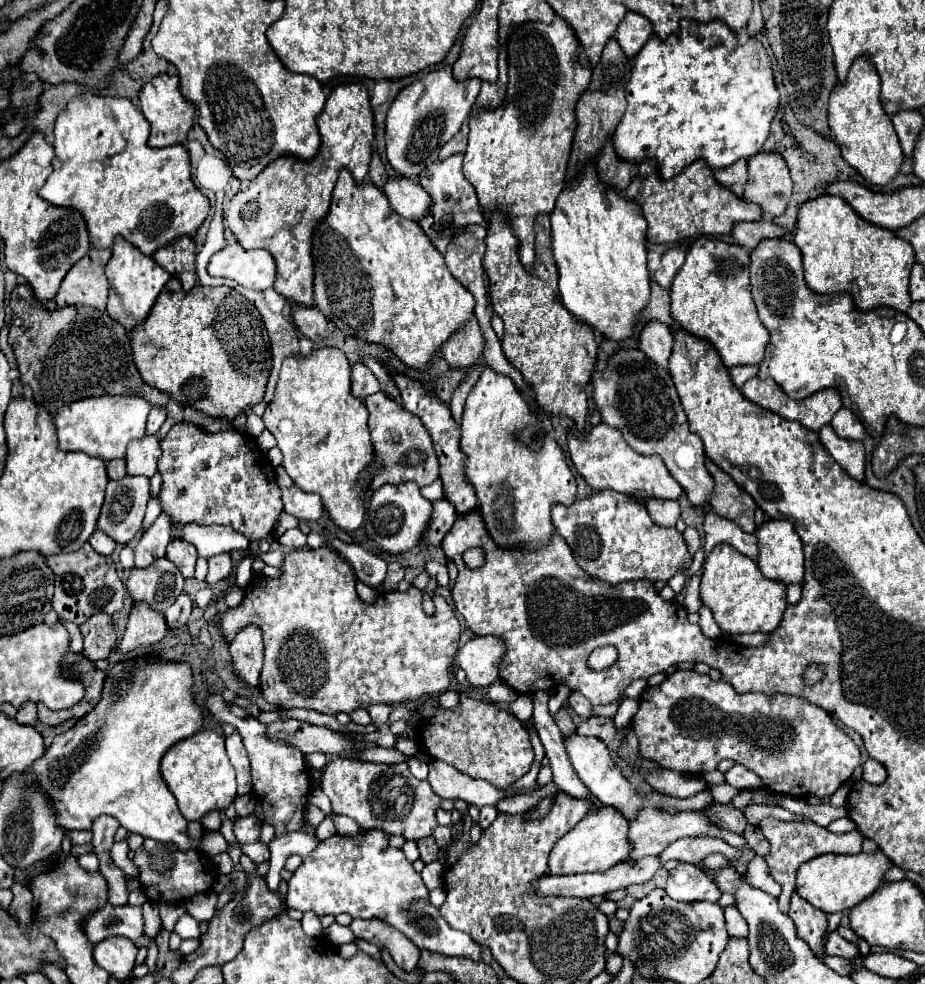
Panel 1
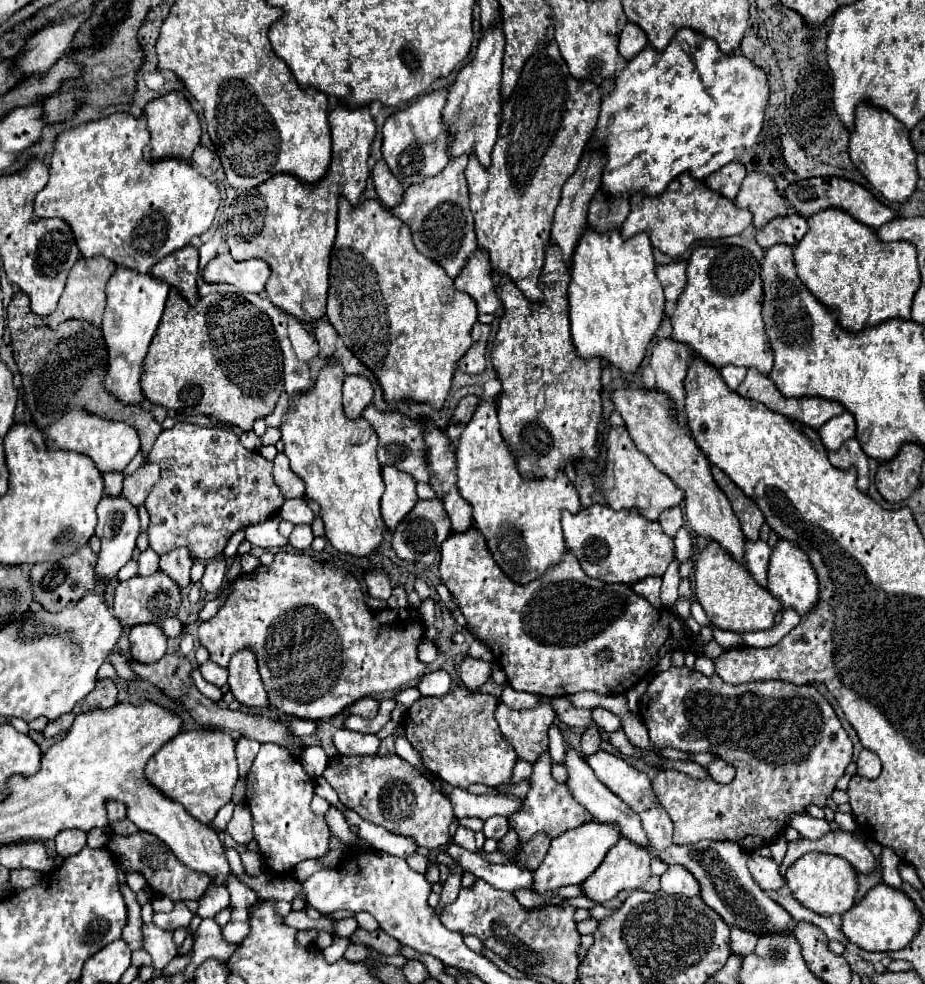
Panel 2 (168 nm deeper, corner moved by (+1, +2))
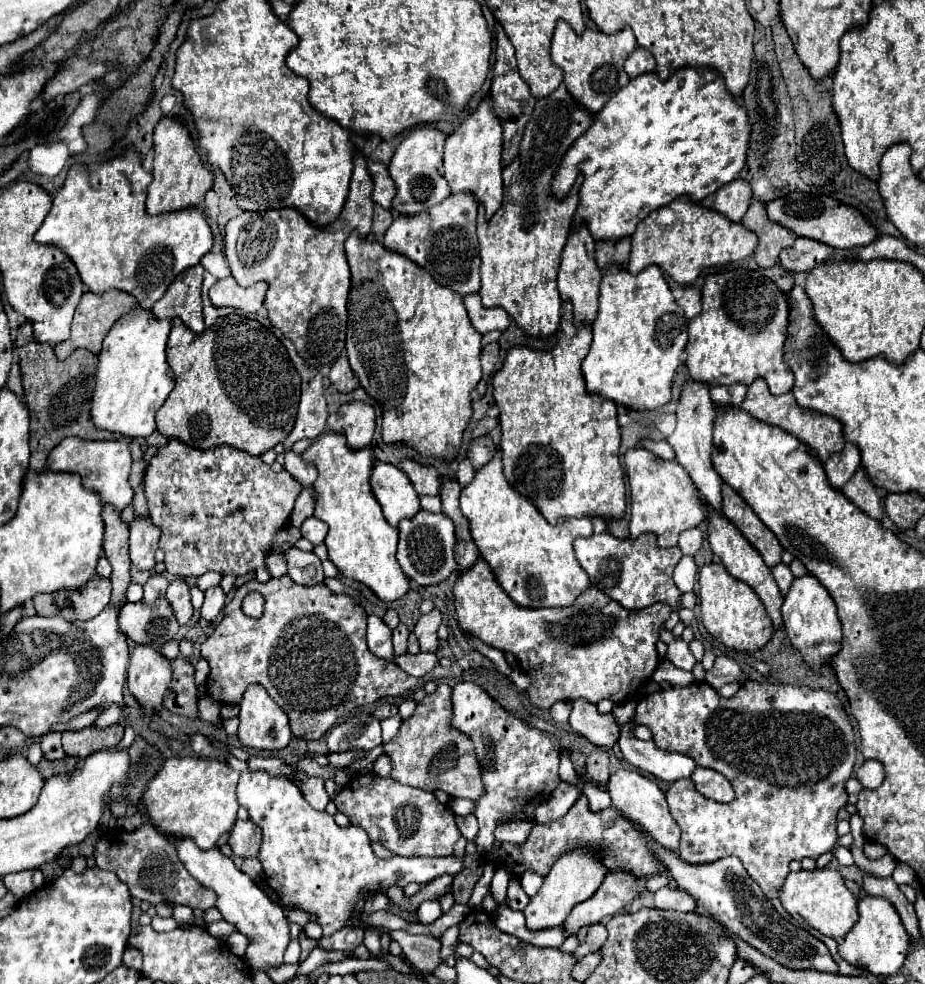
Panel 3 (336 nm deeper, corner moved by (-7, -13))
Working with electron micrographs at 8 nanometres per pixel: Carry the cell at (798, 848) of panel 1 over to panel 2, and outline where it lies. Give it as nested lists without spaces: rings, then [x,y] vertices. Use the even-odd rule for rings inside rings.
[[[830,830],[820,840],[800,838],[796,842],[788,842],[786,856],[784,856],[782,864],[780,864],[780,874],[784,876],[786,868],[790,864],[794,864],[806,852],[822,852],[822,854],[842,856],[842,858],[846,858],[862,874],[872,872],[874,866],[876,866],[876,860],[872,856],[872,852],[866,848],[866,842],[864,842],[864,838],[860,834],[844,832],[844,830],[836,830],[836,832]]]

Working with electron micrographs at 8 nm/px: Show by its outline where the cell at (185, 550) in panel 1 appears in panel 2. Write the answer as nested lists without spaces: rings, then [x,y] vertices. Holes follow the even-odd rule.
[[[176,548],[160,558],[160,568],[168,576],[172,576],[180,588],[186,588],[190,584],[192,562],[194,562],[194,558],[190,556],[188,548]]]

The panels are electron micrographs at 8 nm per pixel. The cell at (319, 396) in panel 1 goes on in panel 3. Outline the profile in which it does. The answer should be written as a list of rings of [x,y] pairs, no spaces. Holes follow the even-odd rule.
[[[324,431],[314,439],[314,445],[302,453],[302,457],[318,467],[318,479],[314,481],[314,517],[330,527],[324,541],[328,559],[344,577],[366,585],[378,599],[386,603],[402,599],[410,591],[410,579],[402,573],[396,561],[398,527],[390,527],[390,523],[386,523],[380,503],[370,489],[374,451],[370,447],[350,451],[340,433]]]

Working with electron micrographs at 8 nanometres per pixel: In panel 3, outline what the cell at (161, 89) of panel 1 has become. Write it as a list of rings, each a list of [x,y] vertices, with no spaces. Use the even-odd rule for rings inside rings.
[[[164,117],[154,127],[154,151],[156,151],[154,169],[152,169],[154,181],[148,185],[146,213],[160,215],[190,207],[202,207],[204,195],[214,187],[214,173],[208,171],[200,161],[200,155],[196,153],[188,129],[180,121]]]

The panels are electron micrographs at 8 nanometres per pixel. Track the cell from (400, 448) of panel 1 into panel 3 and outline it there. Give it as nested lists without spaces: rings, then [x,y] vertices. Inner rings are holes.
[[[404,459],[398,467],[408,475],[410,483],[414,485],[414,491],[420,497],[422,495],[438,495],[440,479],[438,479],[438,473],[434,471],[434,467],[424,467],[424,465],[418,465],[416,461],[410,461],[410,459]]]

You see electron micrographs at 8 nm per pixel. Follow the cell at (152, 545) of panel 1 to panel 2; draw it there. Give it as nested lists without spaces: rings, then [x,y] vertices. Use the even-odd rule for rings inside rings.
[[[146,548],[138,558],[138,574],[142,576],[154,574],[158,570],[158,562],[160,562],[160,556],[152,548]]]

